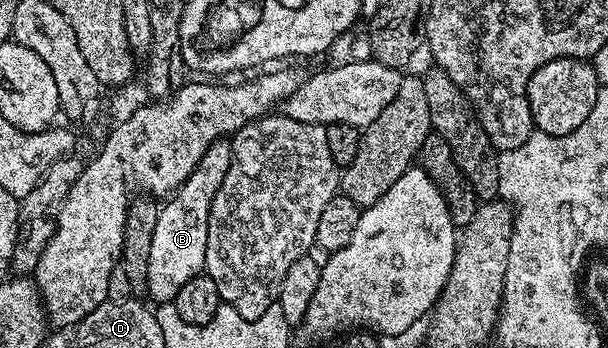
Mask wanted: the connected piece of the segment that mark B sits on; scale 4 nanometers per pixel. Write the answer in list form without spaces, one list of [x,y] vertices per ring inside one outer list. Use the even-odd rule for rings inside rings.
[[[217,141],[208,147],[194,172],[177,188],[177,191],[157,210],[154,234],[150,241],[147,296],[160,305],[173,302],[178,291],[195,275],[201,274],[206,255],[206,240],[209,236],[210,205],[225,180],[232,164],[232,146],[226,141]]]

